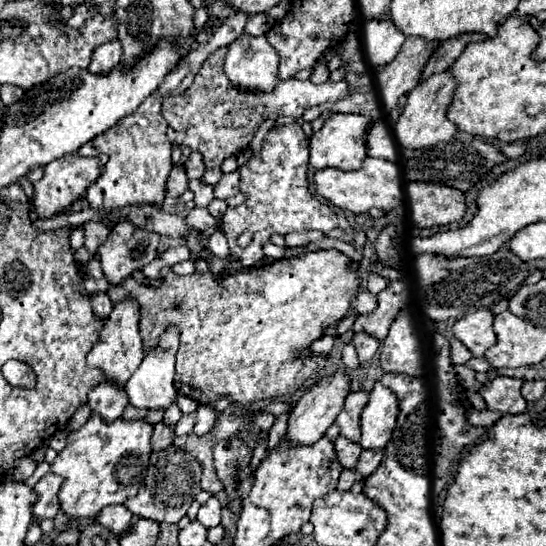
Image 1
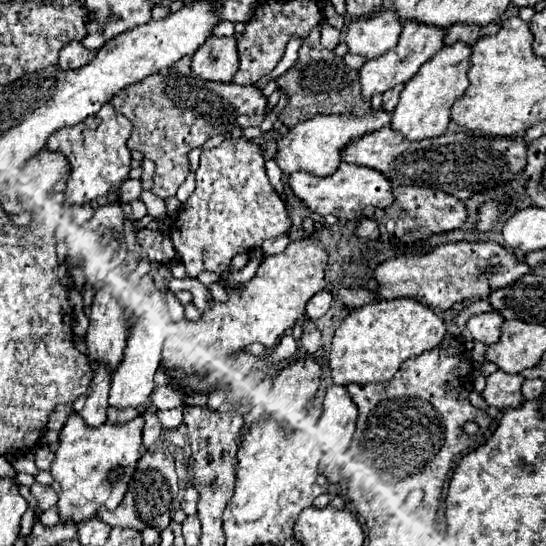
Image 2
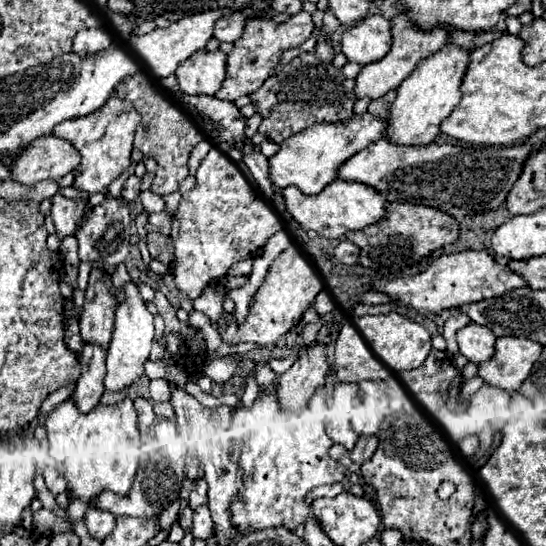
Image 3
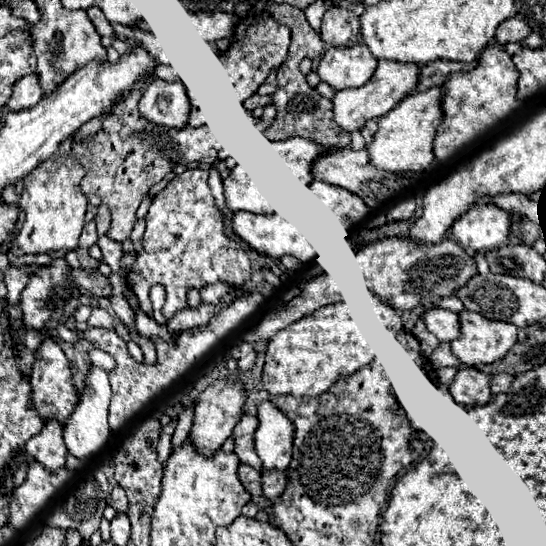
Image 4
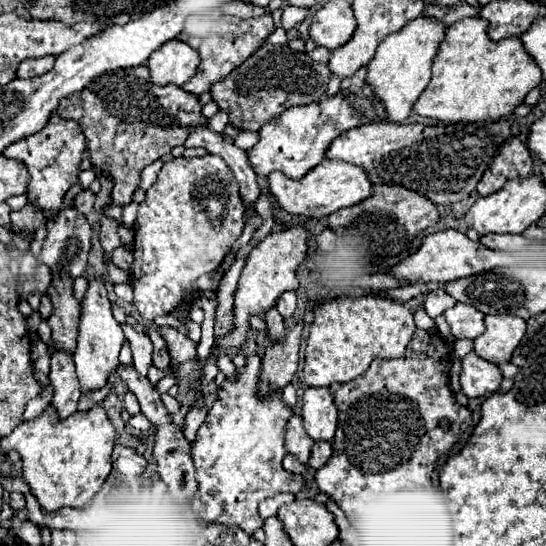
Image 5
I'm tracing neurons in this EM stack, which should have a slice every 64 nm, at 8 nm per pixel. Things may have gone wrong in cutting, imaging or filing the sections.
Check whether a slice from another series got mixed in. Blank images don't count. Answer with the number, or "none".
none

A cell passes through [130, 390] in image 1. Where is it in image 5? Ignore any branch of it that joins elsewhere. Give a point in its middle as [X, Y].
[101, 338]

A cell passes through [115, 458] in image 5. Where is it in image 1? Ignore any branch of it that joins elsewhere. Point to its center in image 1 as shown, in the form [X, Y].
[173, 479]

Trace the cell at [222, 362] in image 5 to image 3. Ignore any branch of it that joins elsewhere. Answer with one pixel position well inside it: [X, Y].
[267, 379]

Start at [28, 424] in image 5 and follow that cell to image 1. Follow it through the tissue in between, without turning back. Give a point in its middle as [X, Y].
[104, 465]

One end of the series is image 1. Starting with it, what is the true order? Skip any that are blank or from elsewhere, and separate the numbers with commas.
1, 4, 2, 3, 5

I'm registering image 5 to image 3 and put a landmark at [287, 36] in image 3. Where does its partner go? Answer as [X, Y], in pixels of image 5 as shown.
[251, 28]

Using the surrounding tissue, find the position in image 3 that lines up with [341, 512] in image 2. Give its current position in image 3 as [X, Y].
[356, 497]

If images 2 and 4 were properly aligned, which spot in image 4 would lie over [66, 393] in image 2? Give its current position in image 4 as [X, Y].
[20, 429]

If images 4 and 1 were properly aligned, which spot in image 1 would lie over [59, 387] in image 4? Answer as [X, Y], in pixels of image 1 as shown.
[130, 335]

